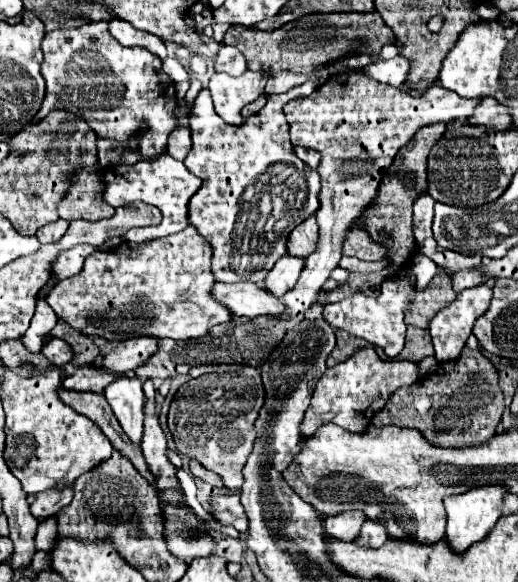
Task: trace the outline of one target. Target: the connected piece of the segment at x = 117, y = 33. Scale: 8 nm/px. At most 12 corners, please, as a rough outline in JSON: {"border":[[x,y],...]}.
{"border":[[119,18],[109,32],[125,46],[143,46],[161,60],[167,50],[161,38],[141,32]]}

